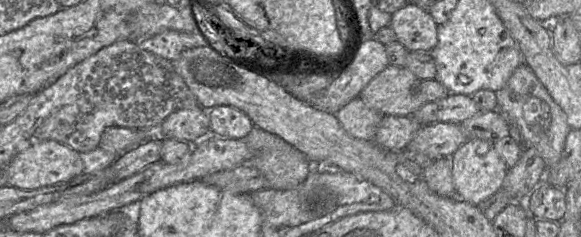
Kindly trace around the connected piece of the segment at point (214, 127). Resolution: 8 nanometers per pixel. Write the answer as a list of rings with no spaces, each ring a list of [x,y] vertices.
[[[220,105],[208,110],[212,135],[244,140],[253,128],[251,119],[232,106]]]

